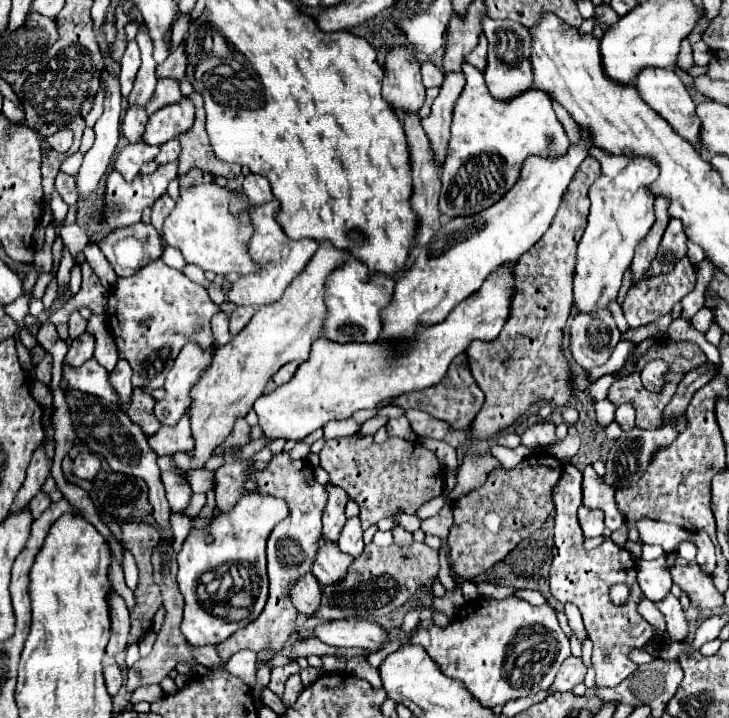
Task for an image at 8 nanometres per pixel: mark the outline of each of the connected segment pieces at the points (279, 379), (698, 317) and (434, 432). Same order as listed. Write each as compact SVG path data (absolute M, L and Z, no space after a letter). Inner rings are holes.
M291 361L291 363L285 363L275 375L273 375L273 383L275 385L283 385L283 383L287 383L291 377L293 377L293 373L295 373L295 369L297 369L297 361Z
M703 307L703 309L699 309L695 315L693 315L693 319L691 319L691 323L693 323L693 327L695 329L699 329L701 333L705 333L707 329L709 329L709 325L711 325L711 321L713 321L713 313L707 309L707 307Z
M407 409L405 417L411 423L411 429L415 431L415 435L419 437L433 437L433 439L443 439L449 433L449 423L439 421L419 409Z

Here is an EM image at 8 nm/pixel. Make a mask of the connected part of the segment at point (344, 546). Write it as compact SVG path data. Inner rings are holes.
M359 517L347 519L345 529L341 531L341 537L339 537L337 545L343 553L349 553L353 557L359 557L363 553L363 529L361 529Z

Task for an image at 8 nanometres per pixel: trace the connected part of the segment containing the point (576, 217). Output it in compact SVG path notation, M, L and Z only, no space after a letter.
M587 157L575 177L571 179L557 215L549 231L539 239L527 255L511 265L513 269L513 295L509 319L495 341L473 341L467 347L469 369L481 391L485 393L483 409L471 425L471 439L485 441L509 429L521 415L535 403L549 403L553 407L567 407L575 399L571 365L563 355L563 327L571 315L573 299L573 271L577 243L587 225L589 213L589 187L601 175L599 161Z

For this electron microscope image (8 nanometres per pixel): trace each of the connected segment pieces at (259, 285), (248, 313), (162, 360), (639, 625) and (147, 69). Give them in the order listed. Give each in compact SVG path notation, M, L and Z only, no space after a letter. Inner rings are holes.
M269 201L259 207L251 207L251 223L253 223L255 233L253 233L253 239L249 241L249 255L253 261L261 263L261 273L245 275L237 283L233 283L233 287L229 289L229 301L237 305L259 307L259 305L281 299L287 285L303 271L303 267L307 265L307 261L313 257L313 253L319 247L319 243L313 239L299 239L299 241L289 239L287 233L277 223L279 209L281 209L279 201Z
M237 307L231 313L231 317L229 317L229 331L231 331L231 335L237 335L249 323L253 313L255 313L255 307Z
M161 259L151 261L149 265L141 267L135 275L131 277L119 277L107 303L107 321L111 325L115 345L119 351L121 359L127 359L129 365L133 367L133 385L141 387L145 391L161 389L165 383L165 377L169 369L173 367L175 357L179 355L181 347L187 341L197 341L201 347L215 347L215 339L211 333L211 317L217 315L221 307L211 301L207 289L201 285L193 283L187 275L183 275L177 269L167 267Z
M565 463L561 481L553 491L555 505L555 537L553 537L553 563L549 571L549 585L555 599L561 603L575 603L583 615L589 639L593 641L593 667L597 673L597 687L617 687L629 677L637 665L627 659L629 649L643 647L653 639L653 627L637 613L641 589L635 577L635 559L623 547L605 539L597 549L583 549L583 533L577 523L577 509L581 505L581 471ZM615 583L629 587L629 599L623 605L613 605L609 589Z
M137 33L137 43L141 49L141 69L137 73L135 79L135 87L131 91L131 95L127 97L129 105L147 105L147 101L151 99L153 91L155 91L155 59L151 57L153 53L153 41L149 41L149 37L145 33Z

